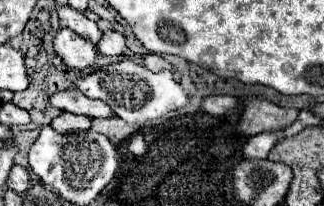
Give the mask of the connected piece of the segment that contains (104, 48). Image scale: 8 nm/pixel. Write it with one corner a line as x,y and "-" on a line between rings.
103,31
99,43
97,43
97,51
103,55
121,55
127,51
125,47
125,37
119,31

